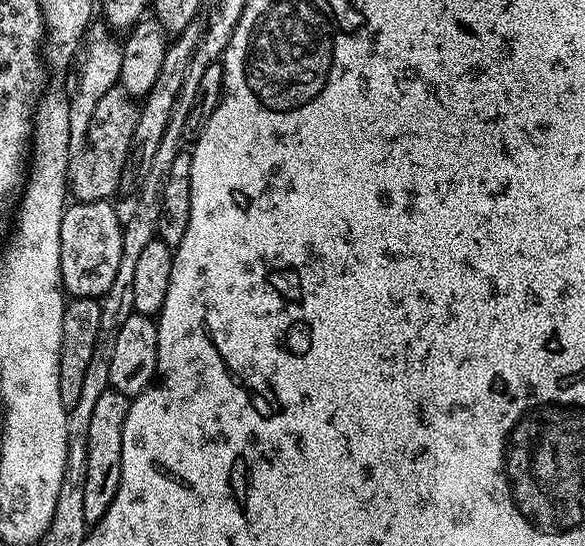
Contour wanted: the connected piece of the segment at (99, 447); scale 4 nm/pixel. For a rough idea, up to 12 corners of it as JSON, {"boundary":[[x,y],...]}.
{"boundary":[[130,396],[99,397],[87,428],[83,517],[115,501]]}

